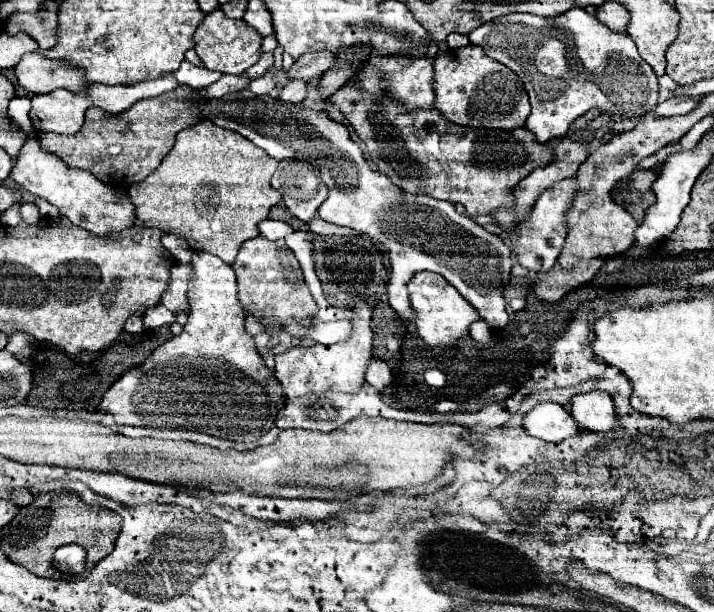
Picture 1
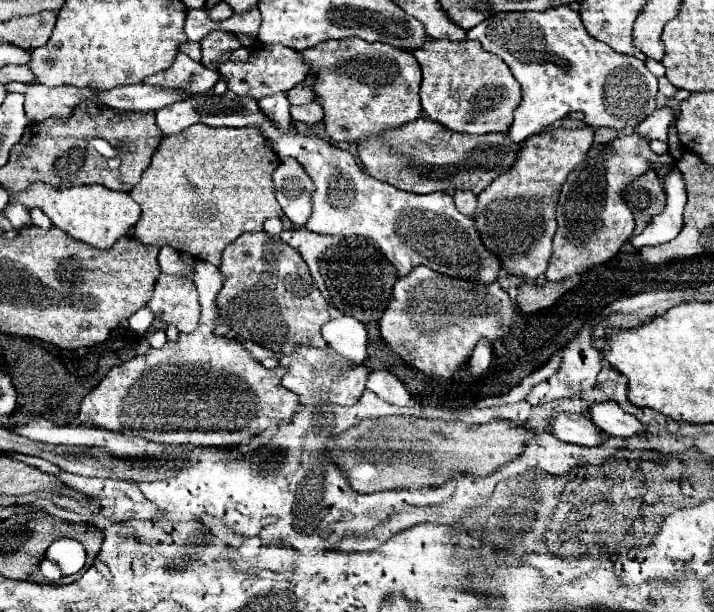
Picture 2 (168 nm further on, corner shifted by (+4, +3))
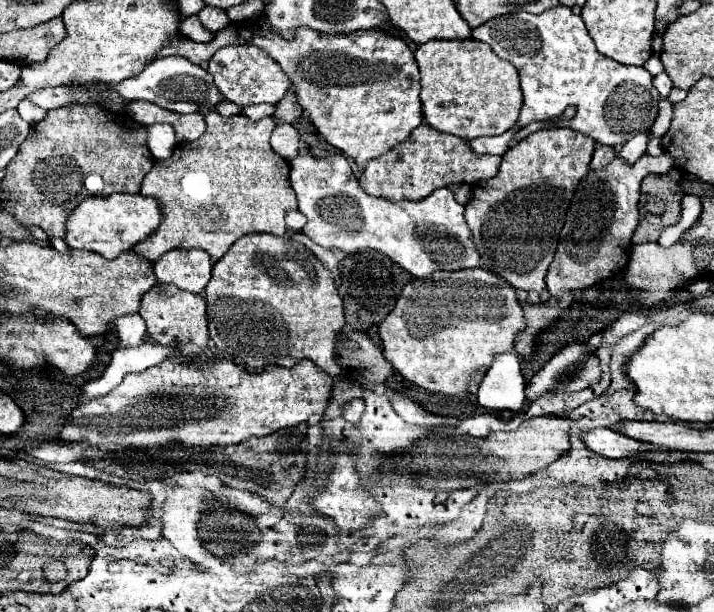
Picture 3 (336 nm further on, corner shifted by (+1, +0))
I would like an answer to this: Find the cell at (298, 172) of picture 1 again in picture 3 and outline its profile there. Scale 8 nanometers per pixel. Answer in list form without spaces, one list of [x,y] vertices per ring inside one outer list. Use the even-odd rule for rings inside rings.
[[[289,211],[285,215],[285,223],[287,223],[287,231],[295,233],[295,231],[301,231],[303,229],[303,225],[307,223],[307,219],[299,211]]]

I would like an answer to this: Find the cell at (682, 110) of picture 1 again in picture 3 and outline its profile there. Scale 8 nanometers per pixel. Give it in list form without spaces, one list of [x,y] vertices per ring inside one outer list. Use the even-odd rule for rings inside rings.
[[[639,133],[635,135],[631,141],[627,141],[621,149],[619,149],[619,157],[623,157],[627,163],[635,163],[647,149],[647,141],[649,141],[649,133]]]

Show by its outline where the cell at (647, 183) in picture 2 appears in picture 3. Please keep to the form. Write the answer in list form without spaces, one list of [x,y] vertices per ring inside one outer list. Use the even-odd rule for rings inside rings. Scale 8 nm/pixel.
[[[674,167],[665,175],[647,175],[641,183],[639,227],[633,235],[633,245],[653,243],[665,227],[679,221],[681,199],[685,197],[680,184],[683,172]]]

